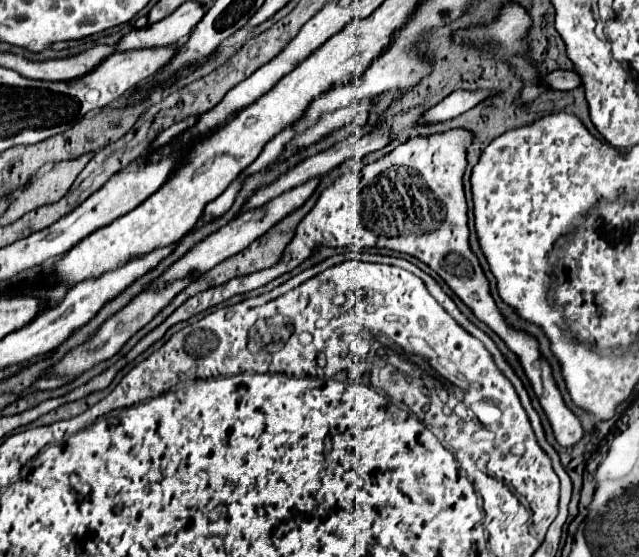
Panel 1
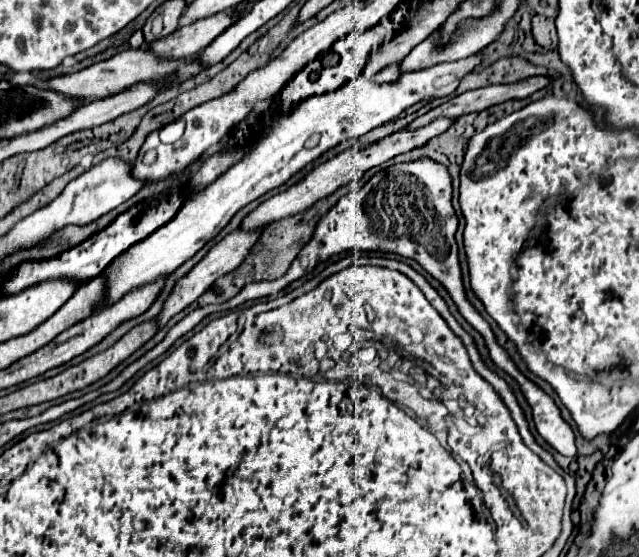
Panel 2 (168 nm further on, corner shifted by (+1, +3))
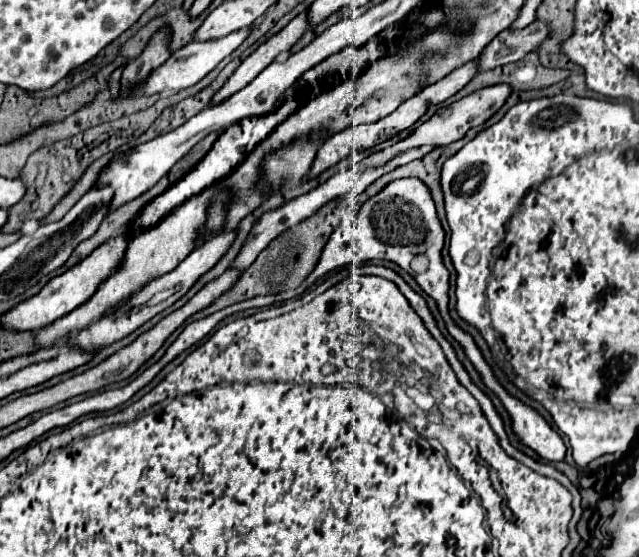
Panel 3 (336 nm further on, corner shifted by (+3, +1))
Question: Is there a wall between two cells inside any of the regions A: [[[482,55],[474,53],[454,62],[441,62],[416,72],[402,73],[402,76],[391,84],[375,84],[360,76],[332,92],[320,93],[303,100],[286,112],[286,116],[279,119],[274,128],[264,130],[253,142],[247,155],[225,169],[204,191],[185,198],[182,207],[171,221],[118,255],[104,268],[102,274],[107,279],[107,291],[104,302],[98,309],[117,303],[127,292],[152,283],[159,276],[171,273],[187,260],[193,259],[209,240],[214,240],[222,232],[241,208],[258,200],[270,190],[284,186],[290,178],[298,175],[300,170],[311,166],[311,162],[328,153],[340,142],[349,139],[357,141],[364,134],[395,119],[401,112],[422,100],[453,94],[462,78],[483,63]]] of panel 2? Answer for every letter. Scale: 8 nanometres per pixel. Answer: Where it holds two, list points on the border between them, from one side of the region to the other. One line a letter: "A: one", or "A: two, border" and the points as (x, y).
A: one

